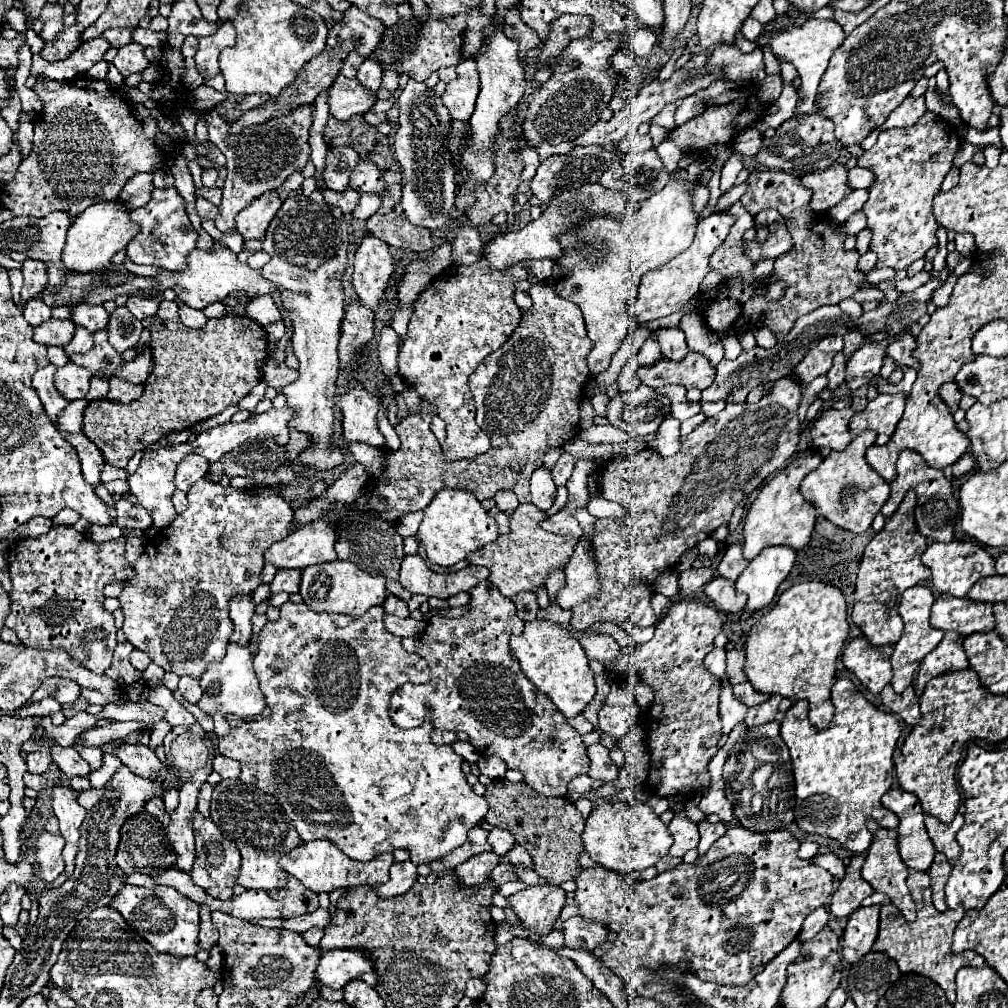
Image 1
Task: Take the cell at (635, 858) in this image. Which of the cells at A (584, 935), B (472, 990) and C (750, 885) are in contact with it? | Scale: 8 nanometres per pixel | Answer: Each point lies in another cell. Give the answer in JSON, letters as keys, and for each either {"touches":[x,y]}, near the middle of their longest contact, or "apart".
{"A":"apart","B":"apart","C":{"touches":[611,870]}}

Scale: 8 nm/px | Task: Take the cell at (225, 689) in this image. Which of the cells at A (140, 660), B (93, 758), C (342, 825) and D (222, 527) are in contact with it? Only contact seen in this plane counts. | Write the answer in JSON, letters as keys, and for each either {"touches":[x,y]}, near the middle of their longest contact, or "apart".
{"A":"apart","B":"apart","C":{"touches":[258,681]},"D":{"touches":[215,661]}}

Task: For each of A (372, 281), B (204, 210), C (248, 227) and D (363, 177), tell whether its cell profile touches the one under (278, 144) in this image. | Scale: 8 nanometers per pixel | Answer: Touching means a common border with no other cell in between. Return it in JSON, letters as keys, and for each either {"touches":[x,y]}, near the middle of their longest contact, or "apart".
{"A":"apart","B":{"touches":[219,212]},"C":{"touches":[249,204]},"D":"apart"}

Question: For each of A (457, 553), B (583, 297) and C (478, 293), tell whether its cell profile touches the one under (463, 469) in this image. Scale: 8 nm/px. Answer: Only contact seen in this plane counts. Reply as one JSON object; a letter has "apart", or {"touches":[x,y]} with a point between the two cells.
{"A":{"touches":[456,489]},"B":{"touches":[583,320]},"C":{"touches":[474,402]}}

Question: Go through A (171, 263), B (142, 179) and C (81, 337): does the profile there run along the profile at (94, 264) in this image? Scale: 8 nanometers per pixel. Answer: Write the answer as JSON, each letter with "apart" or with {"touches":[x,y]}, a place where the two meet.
{"A":{"touches":[132,223]},"B":{"touches":[121,204]},"C":"apart"}

